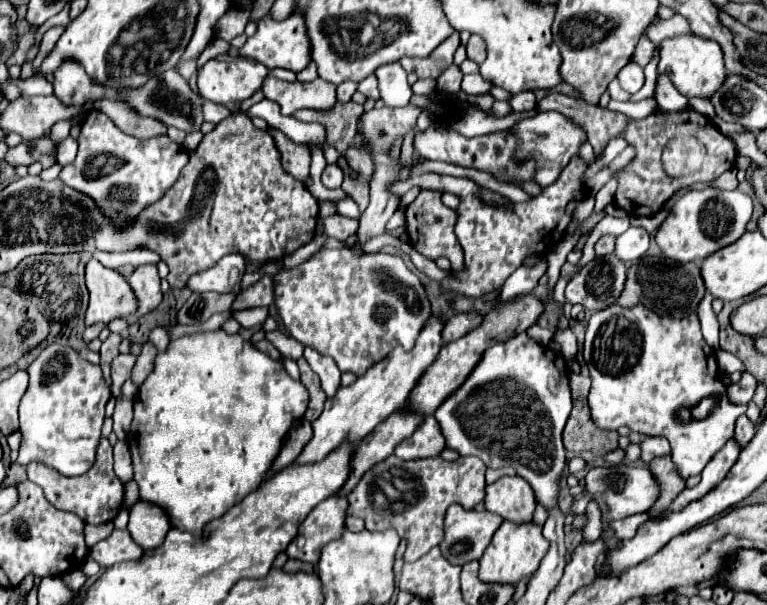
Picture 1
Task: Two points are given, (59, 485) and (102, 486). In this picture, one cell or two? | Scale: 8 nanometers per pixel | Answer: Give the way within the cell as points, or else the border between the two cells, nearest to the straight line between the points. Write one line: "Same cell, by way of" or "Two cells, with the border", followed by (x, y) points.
Same cell, by way of (89, 502)

